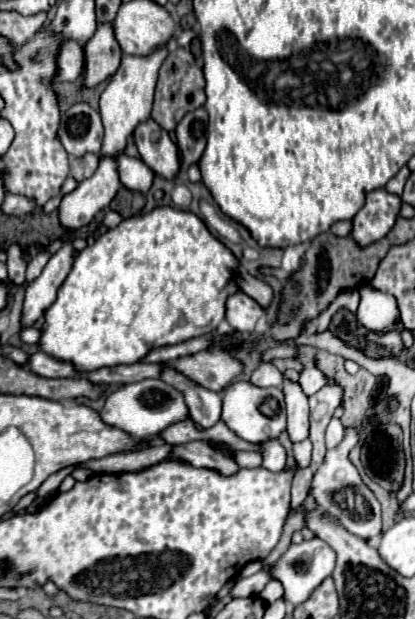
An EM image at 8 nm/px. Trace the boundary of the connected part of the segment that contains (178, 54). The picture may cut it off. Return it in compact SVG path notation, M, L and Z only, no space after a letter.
M172 47L170 55L164 59L162 67L160 67L160 75L158 75L158 85L156 85L156 93L154 93L154 109L152 109L152 119L172 131L178 121L188 113L194 111L198 107L202 107L206 101L204 97L204 75L202 69L196 65L192 53L184 47Z

